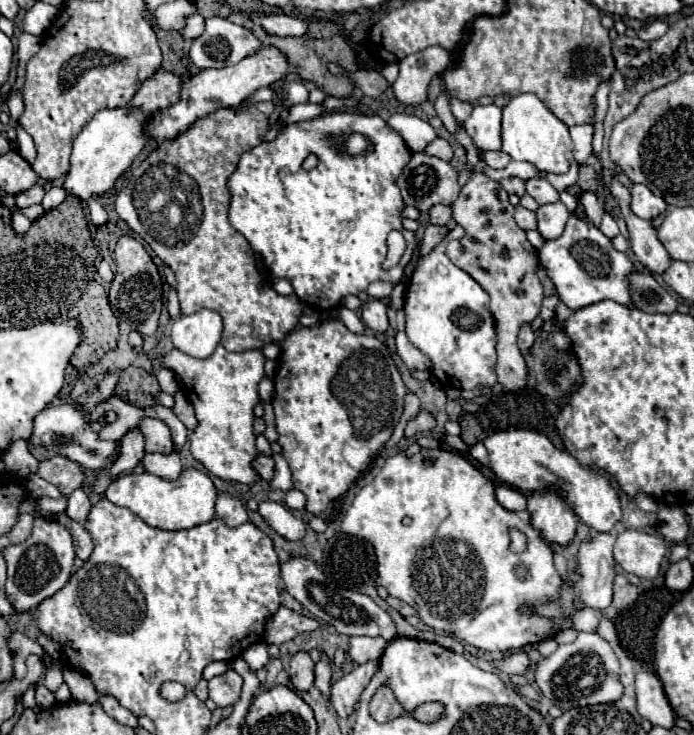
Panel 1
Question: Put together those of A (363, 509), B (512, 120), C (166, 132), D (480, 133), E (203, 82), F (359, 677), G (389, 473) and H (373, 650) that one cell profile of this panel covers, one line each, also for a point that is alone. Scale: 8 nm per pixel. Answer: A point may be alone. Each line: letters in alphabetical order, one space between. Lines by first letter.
A G
B
C E
D
F
H

